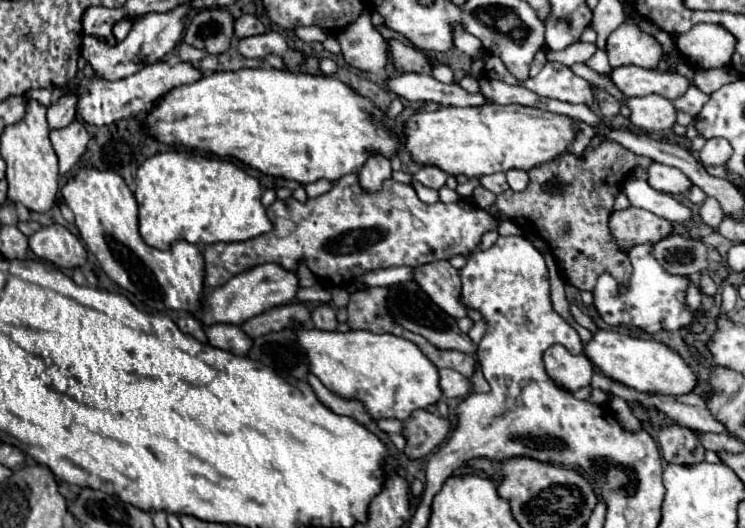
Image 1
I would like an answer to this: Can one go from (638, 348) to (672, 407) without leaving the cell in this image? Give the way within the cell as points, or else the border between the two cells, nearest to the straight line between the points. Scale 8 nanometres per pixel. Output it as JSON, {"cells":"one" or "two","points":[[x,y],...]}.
{"cells":"two","points":[[597,371],[602,373],[602,375],[608,376],[611,380],[616,380],[619,384],[624,384],[639,392],[674,397],[684,396],[693,392]]}

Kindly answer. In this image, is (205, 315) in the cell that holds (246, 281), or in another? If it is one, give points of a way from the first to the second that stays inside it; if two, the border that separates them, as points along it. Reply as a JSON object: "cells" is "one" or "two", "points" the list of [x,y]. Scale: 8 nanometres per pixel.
{"cells":"one","points":[[209,309]]}

